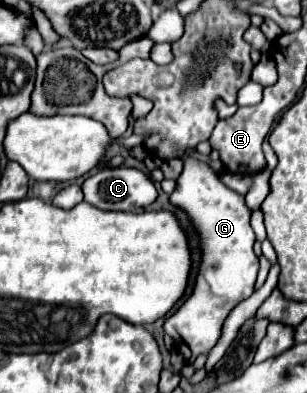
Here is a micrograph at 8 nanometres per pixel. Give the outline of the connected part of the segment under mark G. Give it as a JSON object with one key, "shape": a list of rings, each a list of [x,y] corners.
{"shape":[[[197,158],[183,160],[183,172],[177,180],[177,188],[169,196],[169,202],[189,216],[197,232],[201,252],[193,292],[163,322],[163,332],[175,340],[181,356],[191,364],[199,354],[207,354],[217,344],[229,312],[241,300],[251,296],[259,260],[253,252],[255,232],[249,224],[251,210],[245,206],[245,198],[227,188],[207,162]]]}

